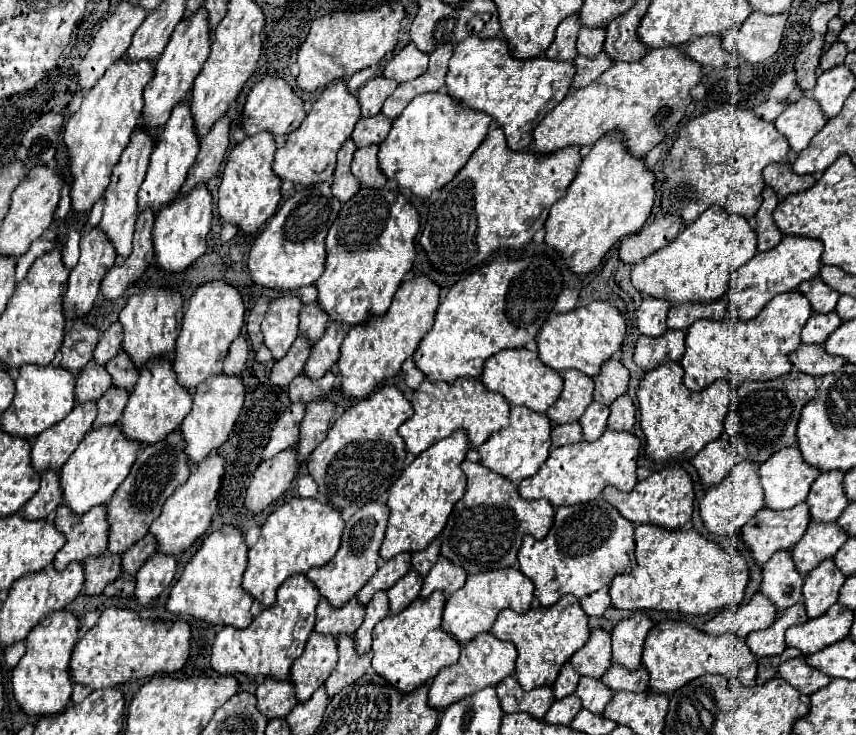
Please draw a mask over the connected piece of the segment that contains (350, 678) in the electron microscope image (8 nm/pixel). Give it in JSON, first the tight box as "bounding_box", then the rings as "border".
{"bounding_box":[325,635,371,699],"border":[[[341,635],[337,639],[337,647],[339,647],[339,661],[337,667],[333,669],[331,677],[325,681],[325,689],[329,699],[333,695],[337,695],[343,687],[355,683],[359,677],[363,677],[367,673],[367,669],[371,667],[371,653],[365,655],[355,655],[355,641],[347,635]]]}

